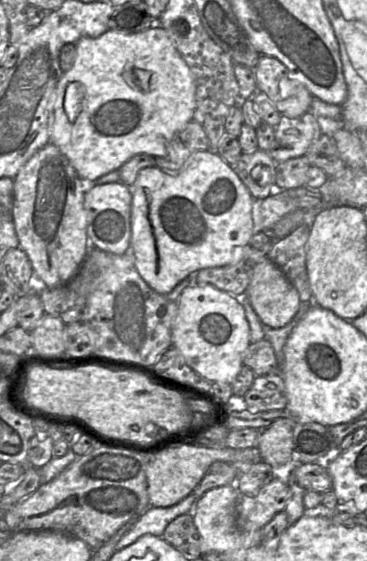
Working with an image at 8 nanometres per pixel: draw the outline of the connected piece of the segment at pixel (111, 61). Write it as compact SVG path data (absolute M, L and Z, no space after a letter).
M150 28L137 33L124 34L107 30L97 38L81 37L76 43L76 56L71 69L62 73L55 88L55 100L50 117L50 142L68 159L78 176L87 183L95 182L101 176L118 170L135 155L147 154L153 157L166 156L167 144L185 125L193 121L196 108L196 85L193 74L172 44L167 32L161 28Z

